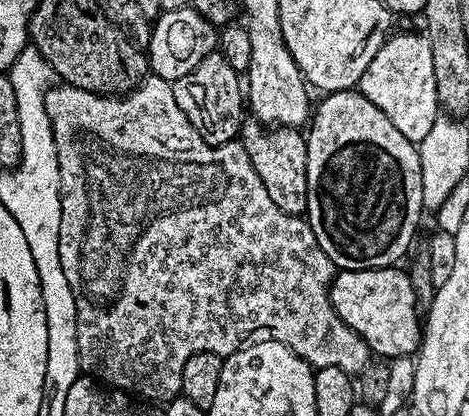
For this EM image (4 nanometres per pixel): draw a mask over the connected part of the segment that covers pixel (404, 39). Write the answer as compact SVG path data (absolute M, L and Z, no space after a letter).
M410 32L403 36L391 35L380 46L376 58L368 62L368 70L364 70L356 88L364 98L368 98L368 102L372 102L372 106L380 106L380 110L388 114L392 126L396 126L404 138L420 142L438 121L440 107L432 66L432 46L425 35L413 36Z

